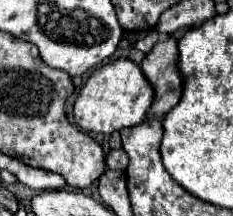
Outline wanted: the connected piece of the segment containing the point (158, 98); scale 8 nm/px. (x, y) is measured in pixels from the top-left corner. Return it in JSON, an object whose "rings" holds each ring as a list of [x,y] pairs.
{"rings":[[[170,36],[168,40],[158,42],[140,66],[146,78],[154,84],[156,94],[148,118],[154,114],[166,114],[178,102],[184,84],[184,78],[178,70],[178,40]]]}

